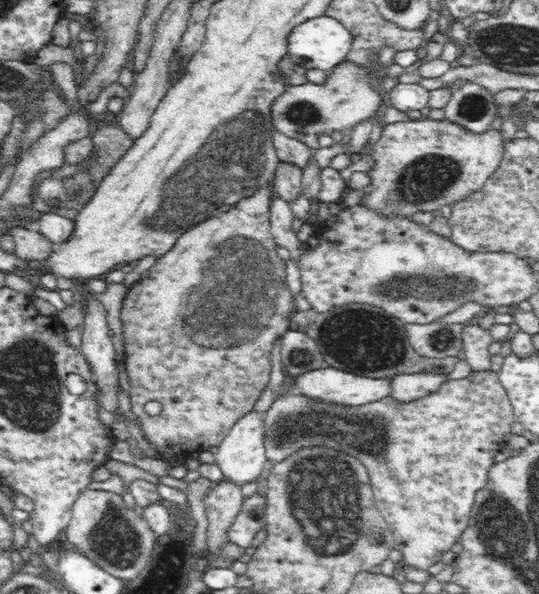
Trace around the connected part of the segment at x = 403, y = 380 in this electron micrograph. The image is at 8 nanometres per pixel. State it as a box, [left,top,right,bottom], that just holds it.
[391,372,448,401]

